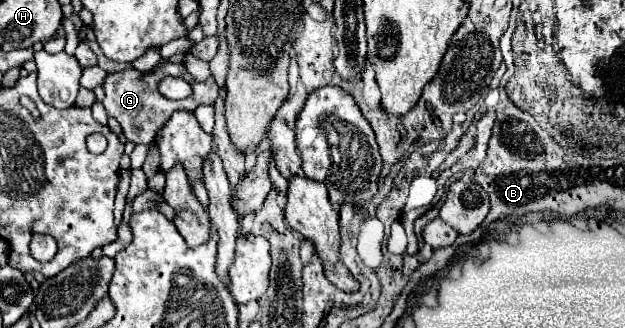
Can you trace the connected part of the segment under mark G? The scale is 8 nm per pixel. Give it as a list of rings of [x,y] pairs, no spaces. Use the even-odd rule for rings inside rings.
[[[162,62],[150,72],[138,72],[138,70],[130,68],[130,70],[108,74],[102,88],[104,88],[104,94],[106,94],[104,96],[104,108],[106,108],[108,116],[116,118],[122,124],[124,136],[132,144],[150,144],[154,140],[156,132],[160,130],[160,122],[166,122],[174,110],[192,112],[200,104],[214,104],[216,98],[218,98],[218,90],[220,90],[212,76],[206,82],[198,82],[188,74],[184,64],[172,64],[172,62]],[[164,76],[176,76],[176,78],[184,78],[186,82],[190,82],[192,88],[194,88],[192,96],[188,96],[186,100],[168,100],[168,98],[164,98],[158,92],[158,82]]]

